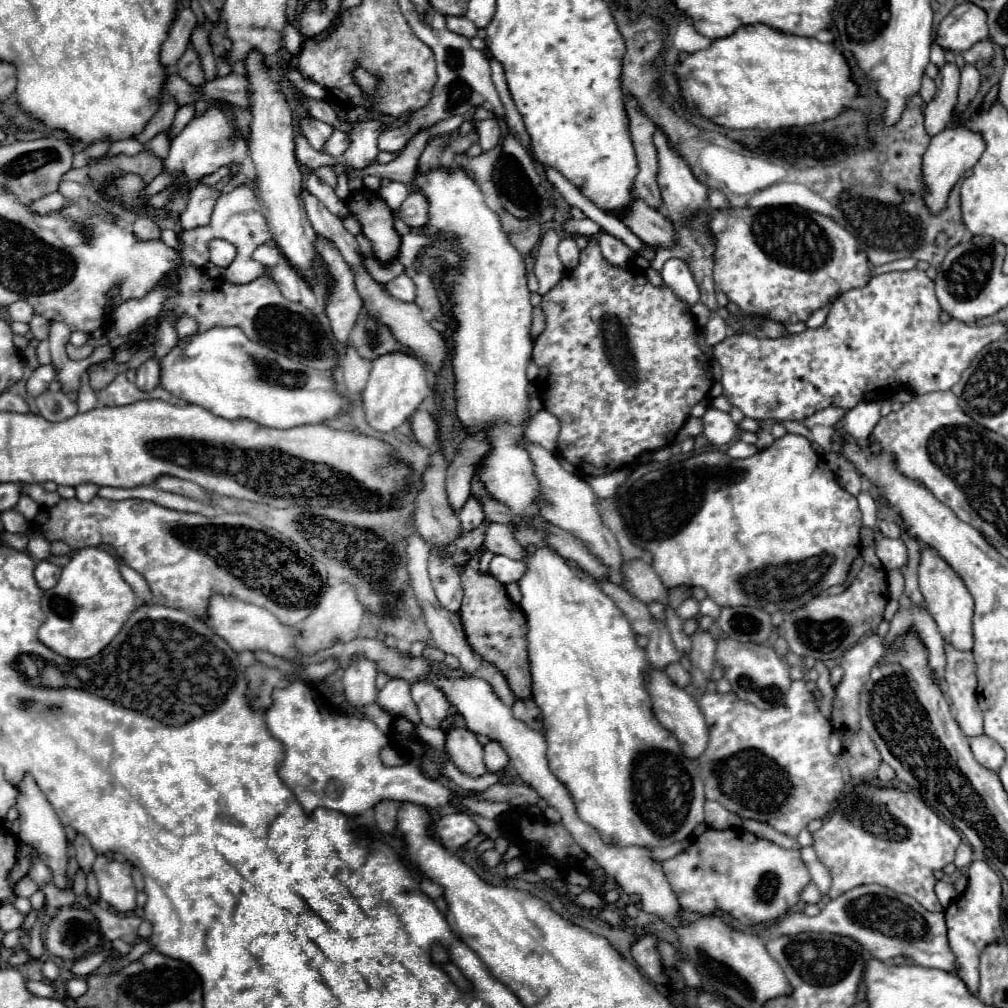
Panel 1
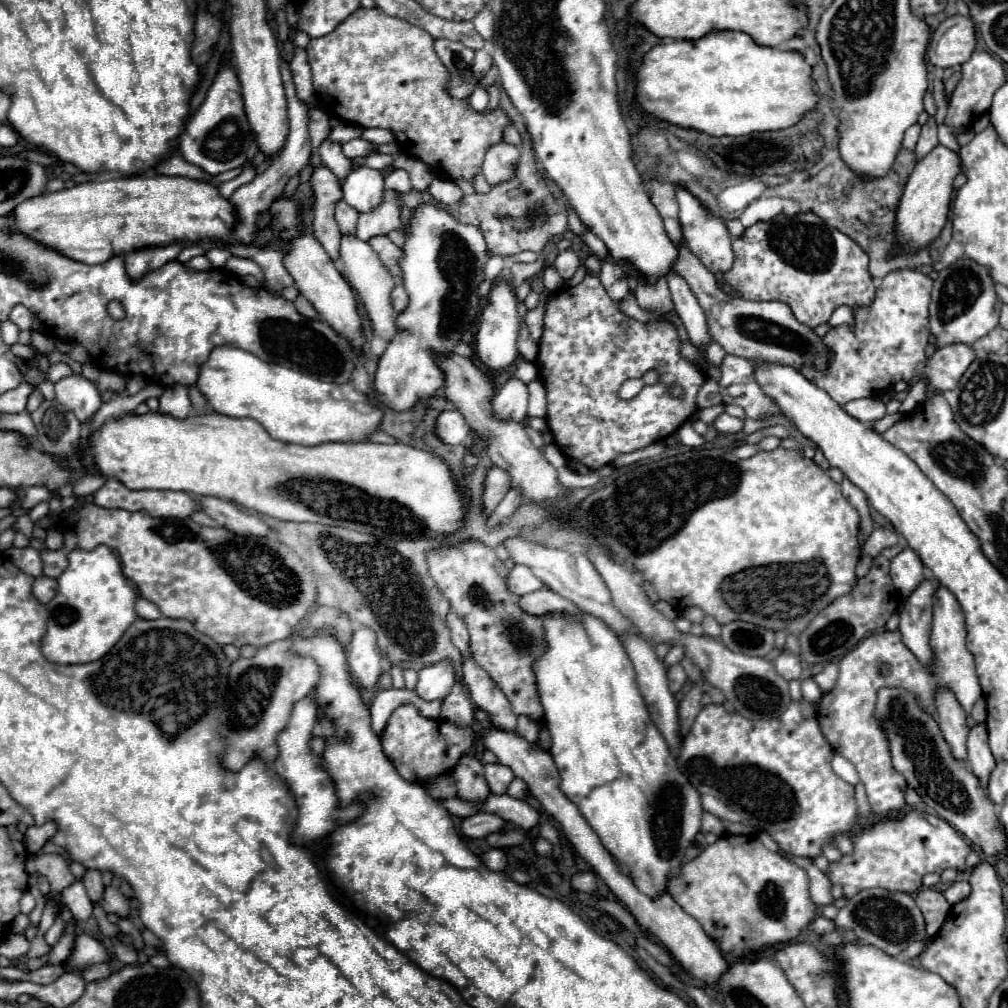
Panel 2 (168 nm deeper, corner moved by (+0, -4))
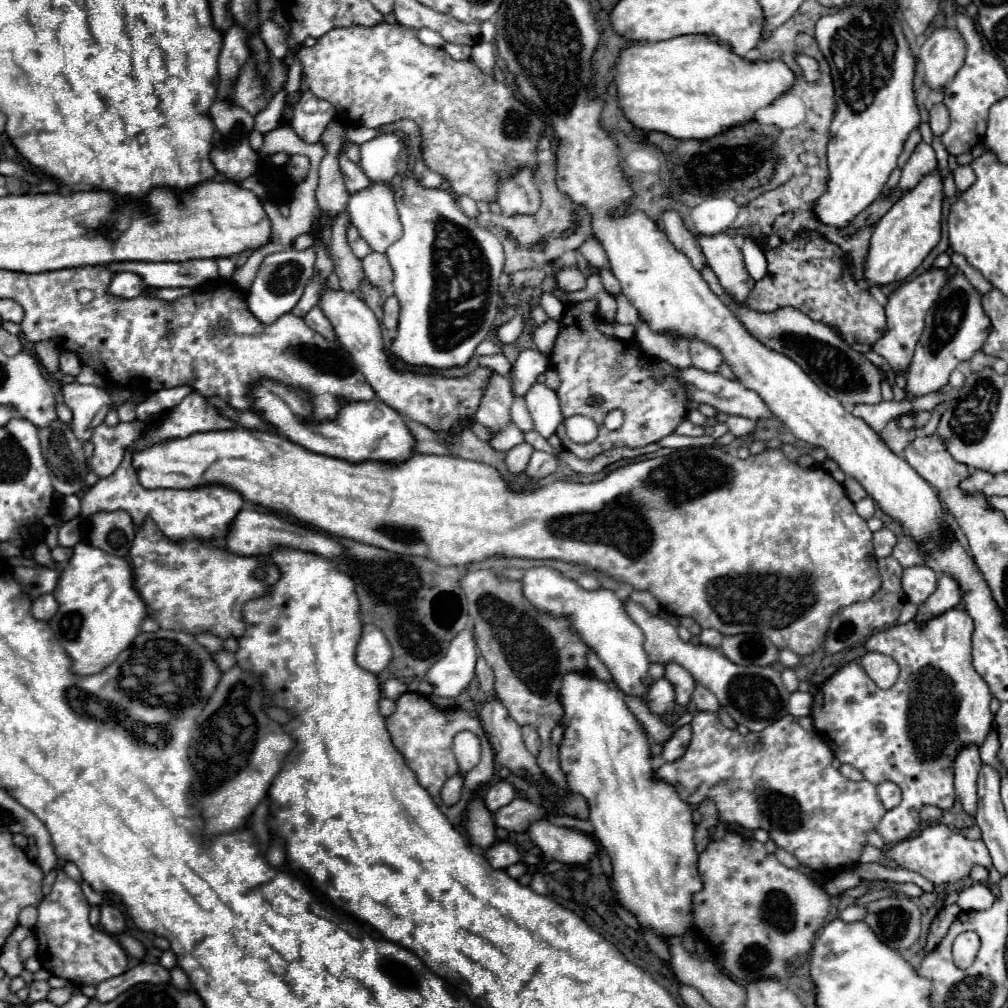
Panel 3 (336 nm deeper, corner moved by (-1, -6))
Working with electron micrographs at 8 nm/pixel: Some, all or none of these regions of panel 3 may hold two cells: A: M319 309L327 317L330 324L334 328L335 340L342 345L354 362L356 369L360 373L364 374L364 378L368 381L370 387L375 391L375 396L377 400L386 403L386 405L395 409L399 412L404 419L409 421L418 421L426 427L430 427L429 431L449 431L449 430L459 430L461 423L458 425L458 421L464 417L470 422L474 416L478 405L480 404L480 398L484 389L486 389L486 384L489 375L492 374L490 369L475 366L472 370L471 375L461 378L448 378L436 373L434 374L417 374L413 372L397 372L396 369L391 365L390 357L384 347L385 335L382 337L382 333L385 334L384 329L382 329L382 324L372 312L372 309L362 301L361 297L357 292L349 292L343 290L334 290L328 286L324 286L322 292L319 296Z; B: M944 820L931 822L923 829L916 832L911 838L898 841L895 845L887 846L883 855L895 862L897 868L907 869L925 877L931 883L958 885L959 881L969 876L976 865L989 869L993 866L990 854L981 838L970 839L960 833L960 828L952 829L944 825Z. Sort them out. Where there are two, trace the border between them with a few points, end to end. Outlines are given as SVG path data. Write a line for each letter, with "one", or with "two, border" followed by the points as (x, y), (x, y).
A: one
B: one

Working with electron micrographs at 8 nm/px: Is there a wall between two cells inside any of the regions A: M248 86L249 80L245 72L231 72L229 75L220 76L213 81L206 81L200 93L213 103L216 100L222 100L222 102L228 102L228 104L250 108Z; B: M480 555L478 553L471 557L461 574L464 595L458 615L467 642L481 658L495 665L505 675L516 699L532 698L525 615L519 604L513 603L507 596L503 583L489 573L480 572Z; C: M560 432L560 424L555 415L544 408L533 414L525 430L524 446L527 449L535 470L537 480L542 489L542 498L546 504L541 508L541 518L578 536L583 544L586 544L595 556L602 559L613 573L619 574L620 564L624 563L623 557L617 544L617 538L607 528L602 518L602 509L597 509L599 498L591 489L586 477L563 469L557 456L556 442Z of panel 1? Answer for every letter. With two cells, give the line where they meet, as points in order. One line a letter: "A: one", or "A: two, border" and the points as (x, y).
A: one
B: one
C: two, border (526, 441), (540, 444), (556, 454)

